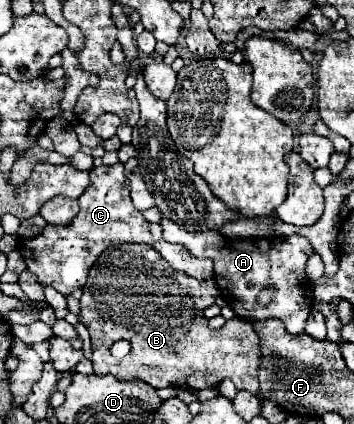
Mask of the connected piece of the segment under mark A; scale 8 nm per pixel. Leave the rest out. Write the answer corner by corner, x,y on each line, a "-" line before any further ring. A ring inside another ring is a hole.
167,218
161,220
161,226
163,226
163,240
181,242
181,244
185,244
185,248
187,248
193,256
205,256
205,258
211,258
211,260
215,262
215,284
217,284
221,296
225,298
225,302
229,304
229,308
231,308
239,318
245,318
245,320
279,318
291,334
301,334
301,332
303,332
305,322
307,322
307,316
309,316
309,312
311,312
311,308
313,308
313,294
311,294
309,278
307,278
307,274
305,274
305,267
309,255
313,254
314,250
307,238
293,234
291,236
281,236
281,239
278,240
273,240
273,238
245,238
245,240
233,240
233,238
221,236
221,234
215,232
215,230
187,232
185,228
181,228
179,224
175,224
175,222
167,220
-
283,242
289,242
289,248
285,248
-
265,286
275,286
275,288
281,292
281,296
275,296
269,306
259,306
259,304
257,304
257,296
259,296
259,290
265,288

